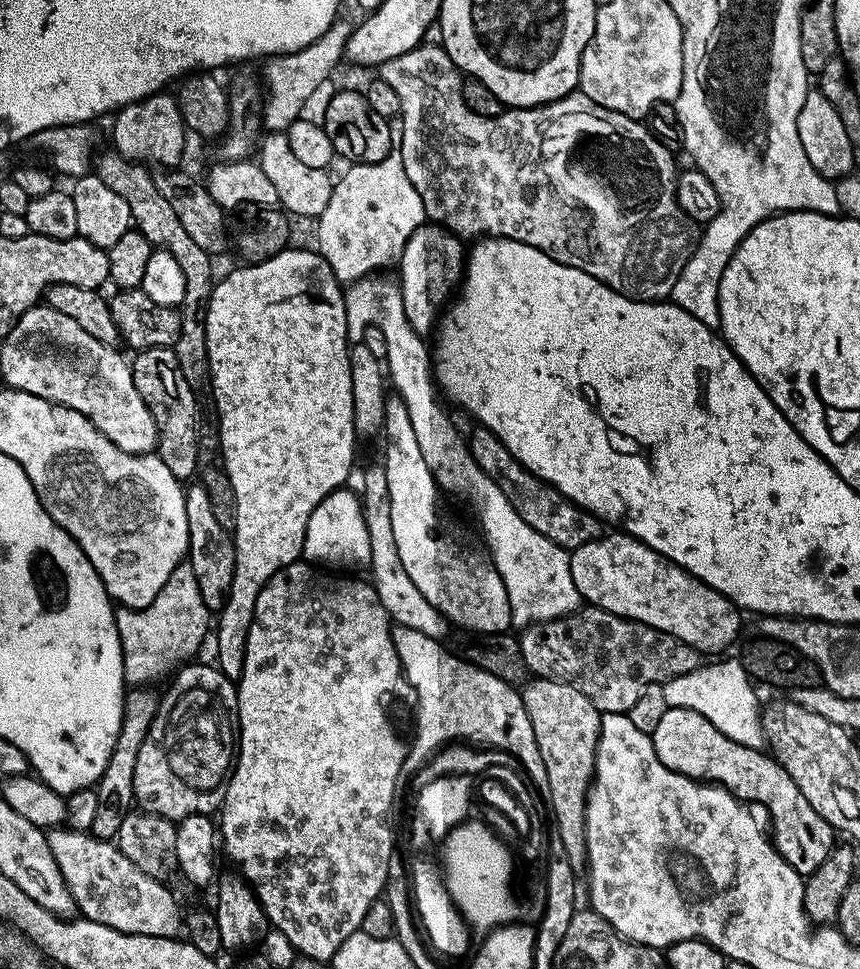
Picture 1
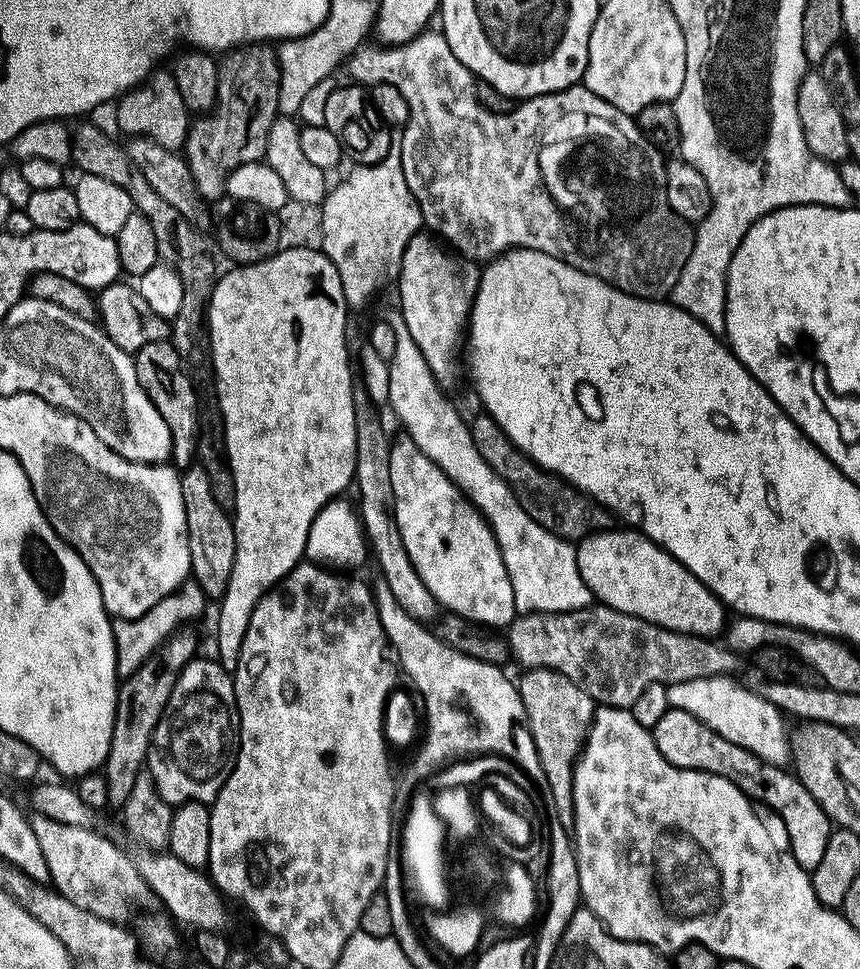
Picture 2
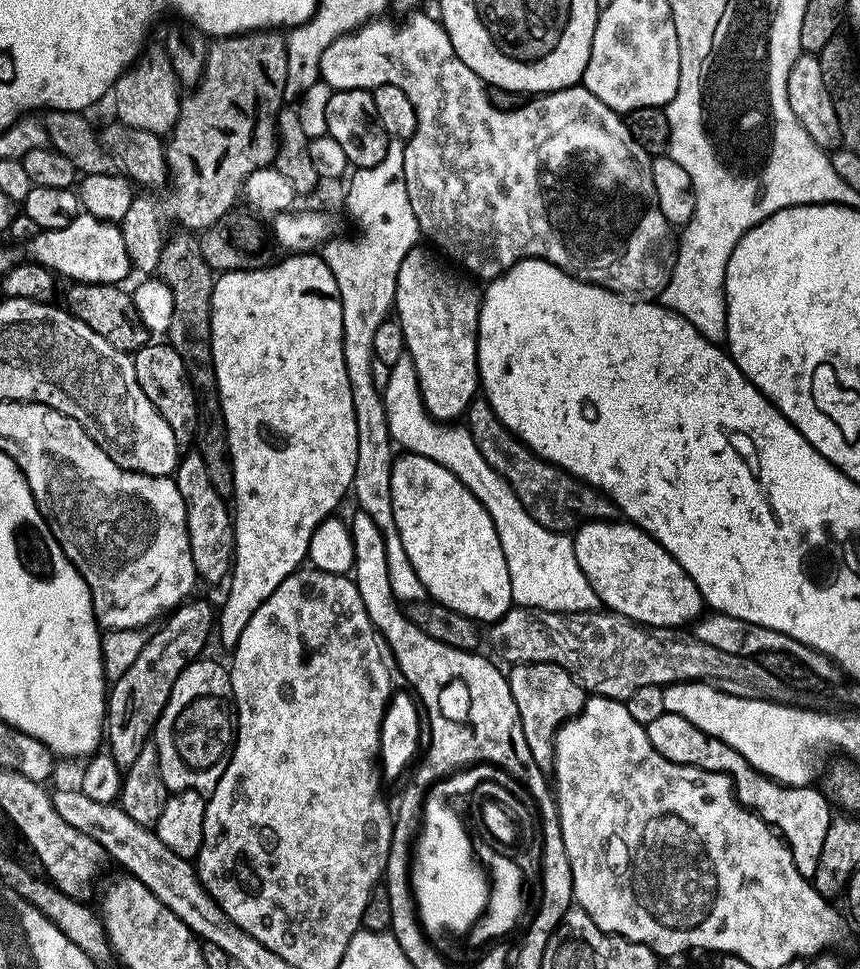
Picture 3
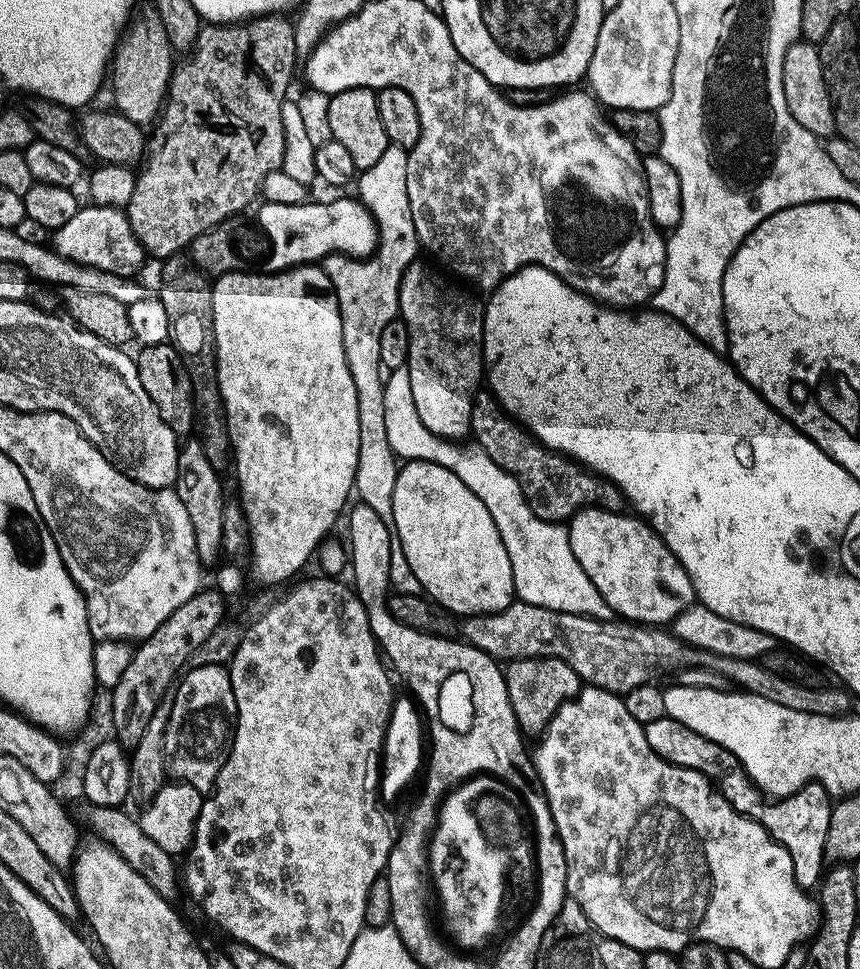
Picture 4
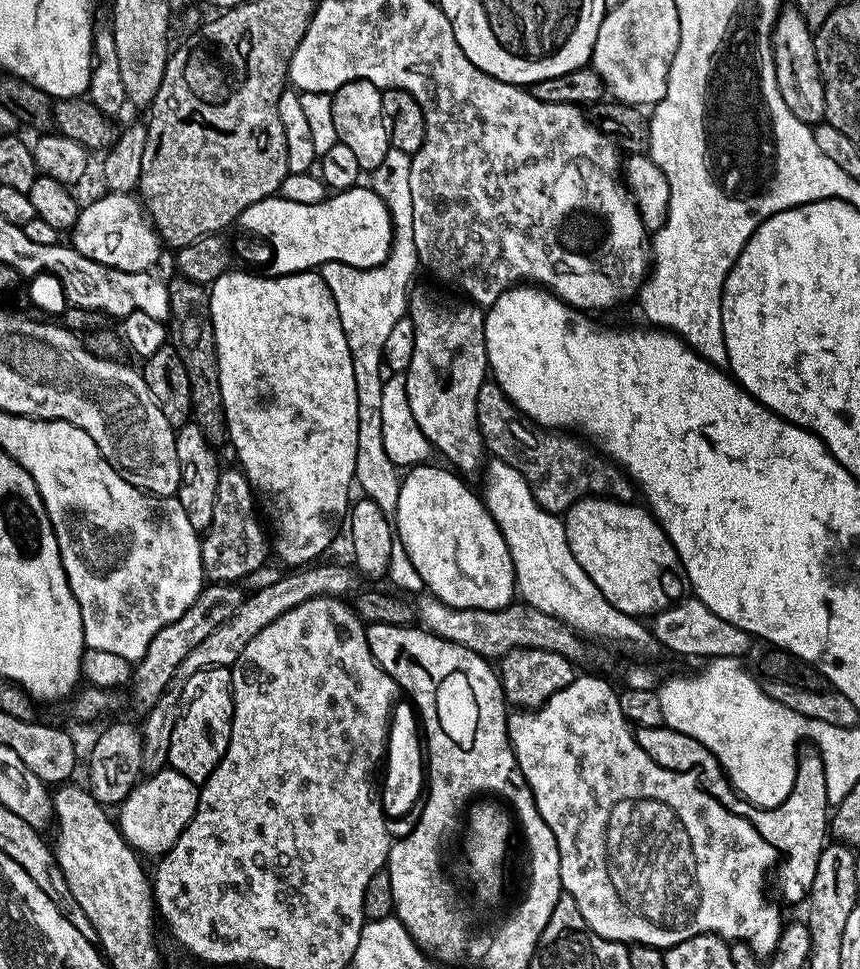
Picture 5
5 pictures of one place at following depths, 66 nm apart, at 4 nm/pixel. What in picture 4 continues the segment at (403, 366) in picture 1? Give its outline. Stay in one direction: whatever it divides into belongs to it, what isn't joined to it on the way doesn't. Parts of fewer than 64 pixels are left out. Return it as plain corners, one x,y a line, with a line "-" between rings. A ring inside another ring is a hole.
407,367
393,368
387,373
384,381
384,401
386,402
386,434
390,438
390,446
394,454
404,462
409,460
421,460
422,462
434,462
438,466
446,466
450,474
458,474
478,498
482,498
482,506
490,510
490,518
494,518
494,526
498,526
498,534
502,534
502,546
506,546
506,554
510,554
510,570
514,574
515,599
525,604
542,606
546,610
558,610
569,612
579,616
593,616
595,620
611,620
614,613
610,605
604,601
602,594
586,578
586,570
578,566
578,558
574,558
574,550
570,550
570,538
568,529
563,523
543,520
530,510
526,498
522,494
522,486
507,472
486,454
486,450
475,442
457,442
447,440
422,426
422,418
418,418
418,409
414,407
414,394
410,394
410,374

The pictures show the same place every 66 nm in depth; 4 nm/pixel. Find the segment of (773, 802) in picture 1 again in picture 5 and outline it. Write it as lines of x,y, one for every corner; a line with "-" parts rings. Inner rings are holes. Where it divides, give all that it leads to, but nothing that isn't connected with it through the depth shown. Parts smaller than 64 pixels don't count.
665,727
636,728
635,734
638,746
642,746
642,750
646,750
646,754
650,754
654,762
658,762
658,766
675,772
691,772
715,800
721,800
734,814
750,821
758,834
762,834
766,842
775,846
782,857
778,864
781,894
792,904
799,900
800,903
807,901
808,891
814,882
814,870
818,870
818,858
830,832
830,805
823,756
801,755
796,765
796,785
792,787
790,794
777,808
758,808
737,793
718,758
710,750
706,750
706,746
698,742
698,738
690,738
690,734
682,734
678,730

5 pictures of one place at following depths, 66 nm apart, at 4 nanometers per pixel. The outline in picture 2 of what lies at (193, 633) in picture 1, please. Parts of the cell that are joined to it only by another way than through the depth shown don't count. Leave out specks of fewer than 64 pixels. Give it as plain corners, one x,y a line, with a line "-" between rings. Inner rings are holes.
189,578
180,585
176,591
172,592
162,602
155,604
146,614
142,614
133,620
112,621
112,633
114,634
114,646
116,647
116,675
123,678
134,674
158,646
162,646
166,640
176,633
177,630
191,625
191,620
196,620
204,612
206,597
204,592
196,585
196,581

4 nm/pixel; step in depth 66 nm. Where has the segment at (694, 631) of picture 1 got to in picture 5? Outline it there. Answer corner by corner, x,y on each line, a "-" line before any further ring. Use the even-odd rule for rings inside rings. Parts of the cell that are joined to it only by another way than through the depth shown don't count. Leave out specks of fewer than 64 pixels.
585,496
583,500
570,505
562,519
570,554
578,558
578,566
586,570
590,582
602,590
606,602
631,616
648,618
657,612
665,612
672,604
680,603
689,595
690,585
670,538
651,511
638,505
636,502
624,504
620,500
606,500
602,496

